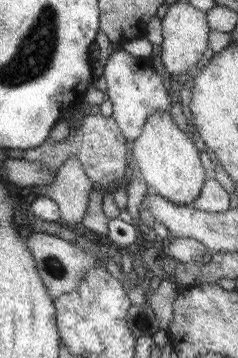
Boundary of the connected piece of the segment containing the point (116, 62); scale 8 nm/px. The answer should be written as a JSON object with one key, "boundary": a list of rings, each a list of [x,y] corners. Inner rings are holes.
{"boundary":[[[118,48],[109,56],[104,71],[107,87],[105,94],[113,105],[111,116],[127,140],[133,141],[141,135],[150,115],[157,111],[169,111],[172,108],[171,97],[168,96],[163,79],[156,73],[151,62],[134,57],[126,50]]]}

